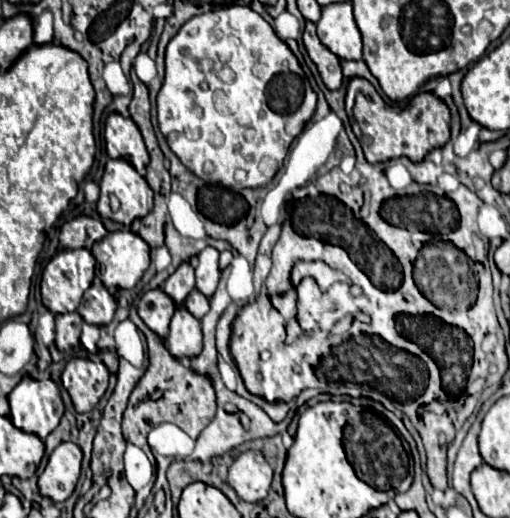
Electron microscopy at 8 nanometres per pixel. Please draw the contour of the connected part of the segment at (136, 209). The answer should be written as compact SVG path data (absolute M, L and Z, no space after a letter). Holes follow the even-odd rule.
M108 159L104 177L100 181L98 213L122 225L130 225L134 219L150 213L154 203L154 191L138 171L122 159ZM110 195L120 201L120 209L112 213Z

